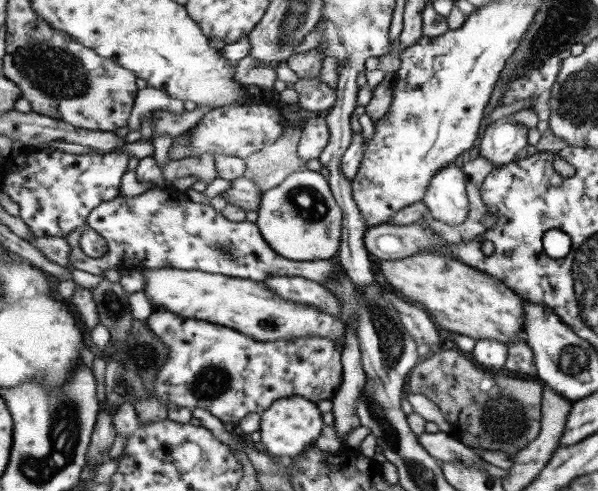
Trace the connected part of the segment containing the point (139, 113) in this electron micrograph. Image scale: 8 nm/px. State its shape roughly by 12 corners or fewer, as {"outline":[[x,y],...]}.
{"outline":[[160,89],[137,90],[126,127],[140,128],[153,110],[183,112],[183,102]]}

